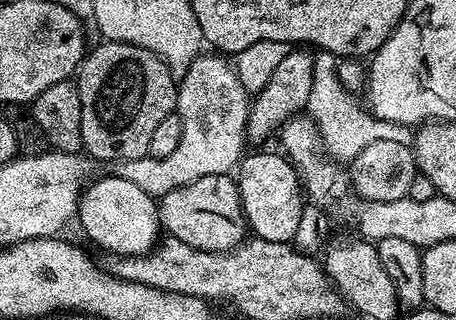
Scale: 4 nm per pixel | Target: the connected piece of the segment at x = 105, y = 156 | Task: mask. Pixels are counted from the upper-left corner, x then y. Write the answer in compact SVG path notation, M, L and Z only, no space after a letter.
M101 40L99 44L97 49L87 50L74 81L82 99L83 152L89 158L97 157L100 161L112 161L111 163L142 159L148 156L150 138L154 136L158 123L176 112L177 78L167 63L154 55L154 51L146 51L142 47L121 41Z

